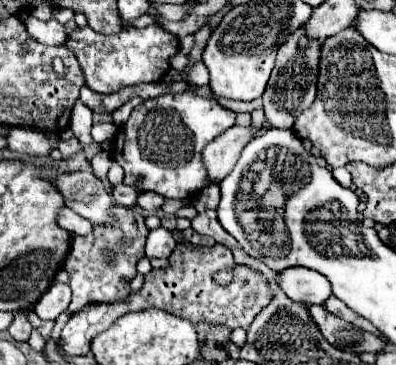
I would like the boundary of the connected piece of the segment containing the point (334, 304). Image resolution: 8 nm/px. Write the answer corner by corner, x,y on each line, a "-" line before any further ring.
334,295
328,297
328,301
324,303
324,309
330,311
330,313
334,313
336,317
340,317
340,319
344,319
344,321
356,325
356,327
360,327
360,329
366,329
366,331
370,331
370,333
374,333
374,335
380,335
378,331
374,331
374,327
372,327
364,317
354,315
352,309
348,309
348,307
346,307
338,297
334,297

